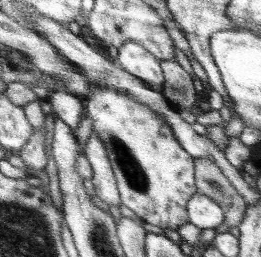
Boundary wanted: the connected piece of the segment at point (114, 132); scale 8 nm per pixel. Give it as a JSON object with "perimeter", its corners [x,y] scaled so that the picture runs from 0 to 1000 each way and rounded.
{"perimeter":[[[406,327],[360,342],[356,366],[330,381],[330,420],[333,459],[360,471],[356,510],[379,514],[383,537],[414,572],[471,794],[536,852],[621,891],[682,899],[690,879],[728,868],[724,798],[736,770],[766,747],[755,712],[759,619],[705,576],[640,459],[590,428],[590,416]]]}

